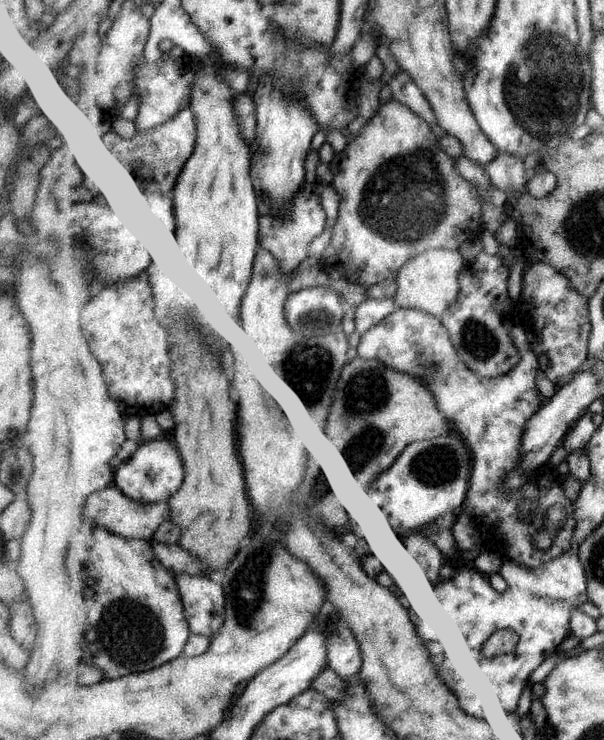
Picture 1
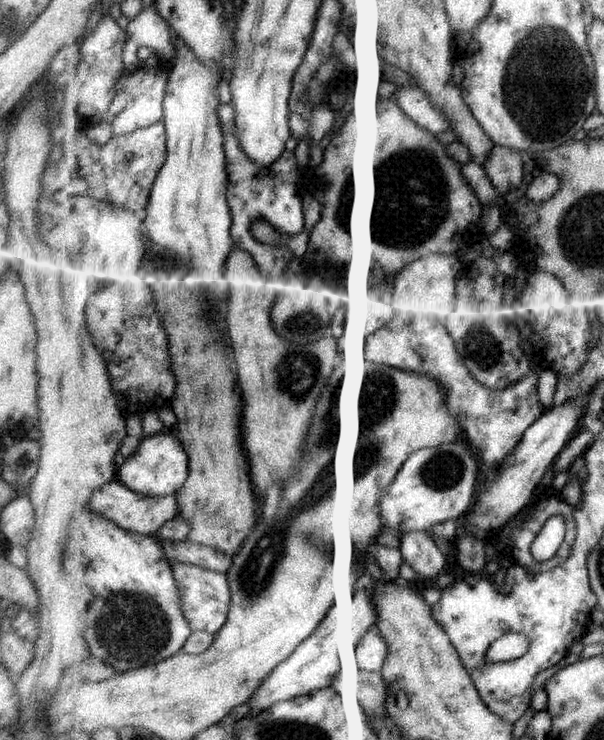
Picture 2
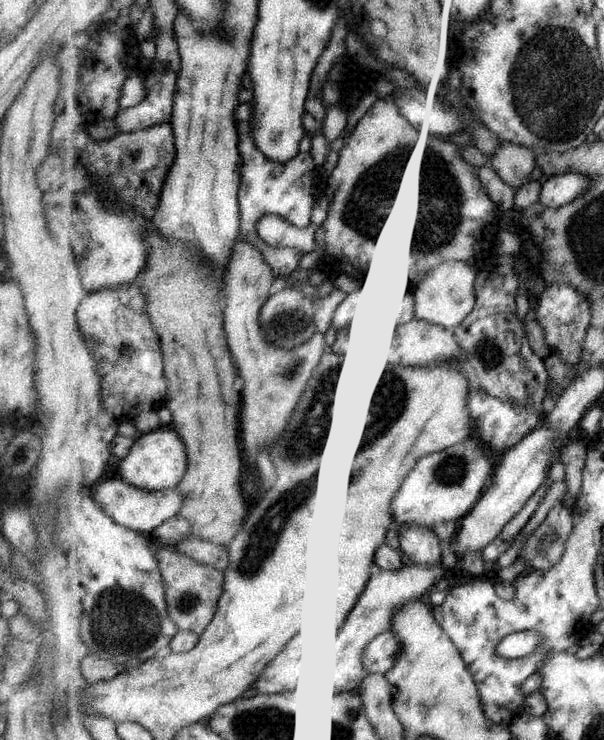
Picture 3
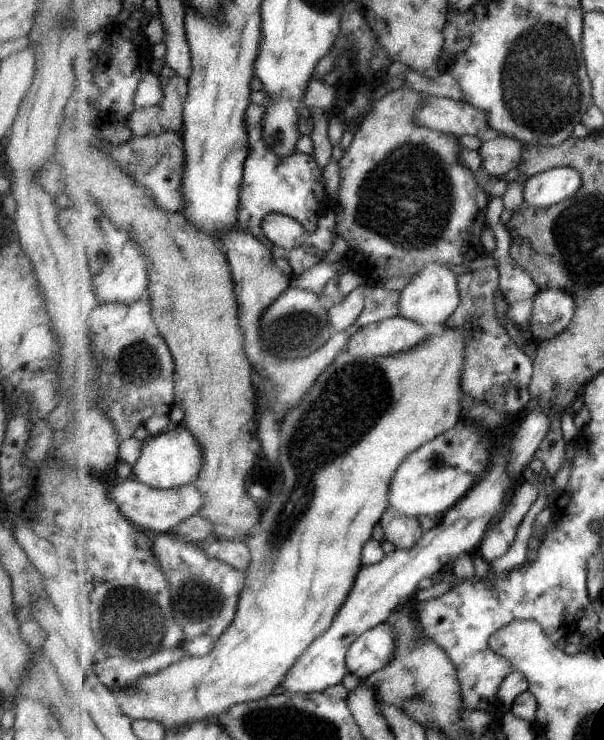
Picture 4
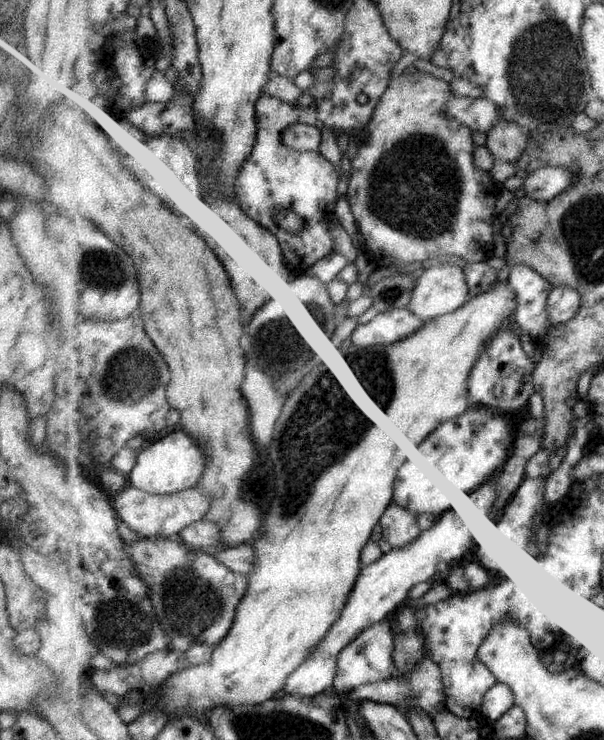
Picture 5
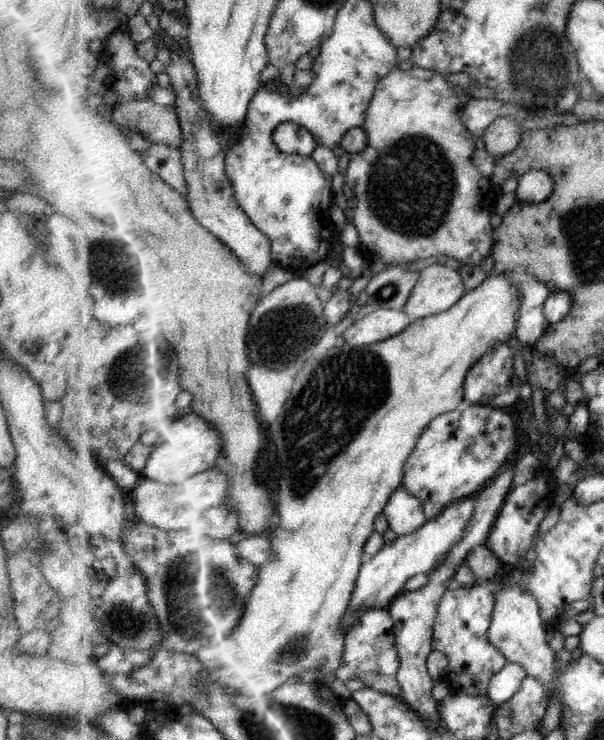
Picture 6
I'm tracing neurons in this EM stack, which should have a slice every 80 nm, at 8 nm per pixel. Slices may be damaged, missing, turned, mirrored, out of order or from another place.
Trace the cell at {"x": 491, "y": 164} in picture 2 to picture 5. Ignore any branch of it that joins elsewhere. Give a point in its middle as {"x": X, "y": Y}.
{"x": 507, "y": 141}

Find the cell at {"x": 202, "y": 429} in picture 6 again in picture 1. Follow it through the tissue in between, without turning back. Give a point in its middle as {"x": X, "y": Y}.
{"x": 155, "y": 474}

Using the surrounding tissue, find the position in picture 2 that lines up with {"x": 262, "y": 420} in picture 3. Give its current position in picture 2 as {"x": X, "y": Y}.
{"x": 269, "y": 422}

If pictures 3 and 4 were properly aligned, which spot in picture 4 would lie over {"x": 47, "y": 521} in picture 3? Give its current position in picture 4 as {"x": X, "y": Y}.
{"x": 55, "y": 522}

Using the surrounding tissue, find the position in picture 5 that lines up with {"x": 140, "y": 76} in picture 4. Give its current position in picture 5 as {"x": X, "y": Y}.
{"x": 144, "y": 72}

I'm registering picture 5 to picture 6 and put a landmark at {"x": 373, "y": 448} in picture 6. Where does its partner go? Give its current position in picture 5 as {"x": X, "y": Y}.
{"x": 370, "y": 456}

